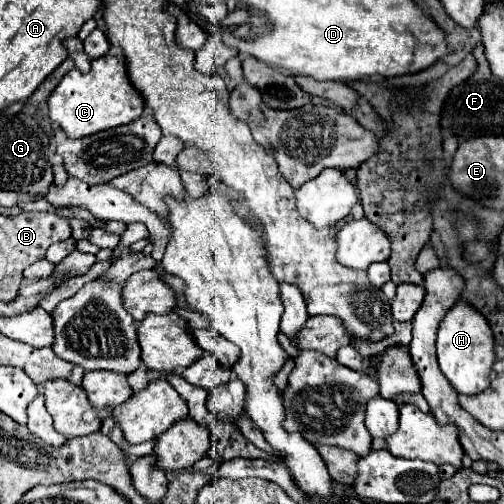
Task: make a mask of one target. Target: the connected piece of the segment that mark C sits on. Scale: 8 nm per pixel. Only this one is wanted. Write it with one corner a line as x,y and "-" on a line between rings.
103,55
91,61
91,71
85,75
79,69
71,69
47,99
49,119
57,123
69,137
81,139
117,125
125,125
141,117
143,97
133,87
123,55

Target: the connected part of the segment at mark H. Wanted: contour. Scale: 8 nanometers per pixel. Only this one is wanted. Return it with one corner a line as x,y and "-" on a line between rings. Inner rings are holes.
457,301
447,311
437,333
437,359
443,375
451,381
451,385
459,393
473,395
489,387
493,375
493,363
495,363
493,345
495,339
489,323
477,309
473,309
473,305
469,305
467,301

